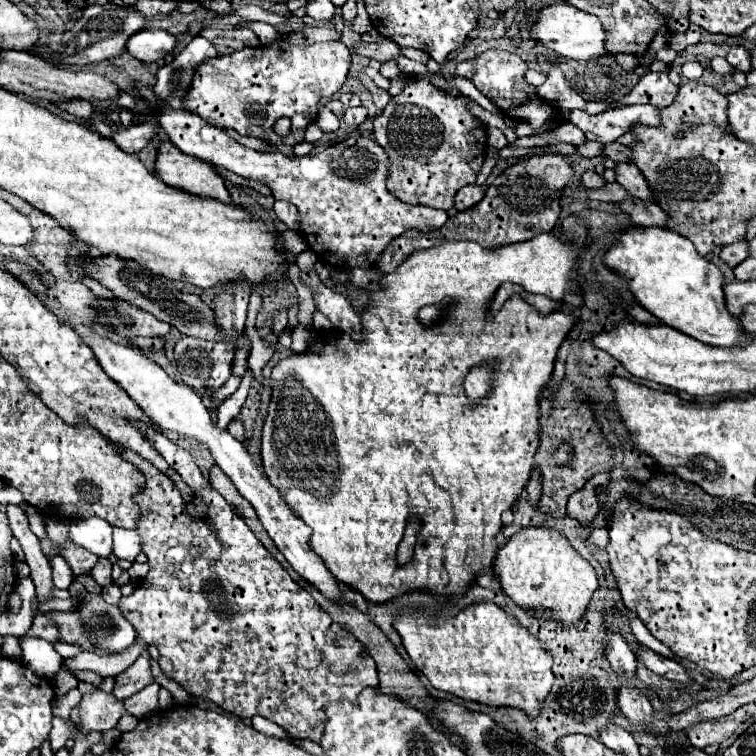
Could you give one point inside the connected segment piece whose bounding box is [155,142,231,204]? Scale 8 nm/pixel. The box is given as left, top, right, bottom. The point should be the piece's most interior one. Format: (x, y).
(178, 170)

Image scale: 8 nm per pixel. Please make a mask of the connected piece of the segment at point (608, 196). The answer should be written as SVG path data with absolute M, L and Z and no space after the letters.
M605 184L603 188L597 188L597 190L591 190L587 194L591 200L603 200L603 202L627 202L627 200L633 200L633 196L629 196L627 190L621 188L621 184Z

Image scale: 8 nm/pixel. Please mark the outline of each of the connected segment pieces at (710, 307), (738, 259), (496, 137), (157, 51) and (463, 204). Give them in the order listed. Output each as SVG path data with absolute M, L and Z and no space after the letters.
M631 228L605 254L605 264L629 280L637 302L663 324L709 346L747 346L755 338L727 310L721 270L701 256L693 242L669 228Z
M741 240L741 242L735 242L735 244L727 244L721 248L721 260L727 262L731 268L735 268L737 264L741 264L747 256L749 256L749 242L747 240Z
M498 128L487 129L487 144L496 148L504 148L508 141L505 135Z
M145 28L145 32L137 32L131 36L127 44L127 52L141 62L157 62L173 52L177 44L177 36L157 28Z
M467 184L465 188L461 188L455 196L455 208L457 210L467 210L471 208L473 204L477 204L481 198L483 198L483 188L477 186L477 184Z

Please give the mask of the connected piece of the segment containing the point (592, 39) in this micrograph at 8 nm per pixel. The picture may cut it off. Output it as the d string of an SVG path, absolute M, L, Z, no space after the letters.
M567 2L551 4L551 6L543 8L537 22L533 24L531 38L543 42L549 50L553 50L553 52L557 52L559 56L565 56L565 58L591 60L591 58L599 58L599 56L607 54L607 48L605 48L607 30L599 22L599 18L589 14L589 12L583 12L583 10L579 10L579 8L575 8Z

